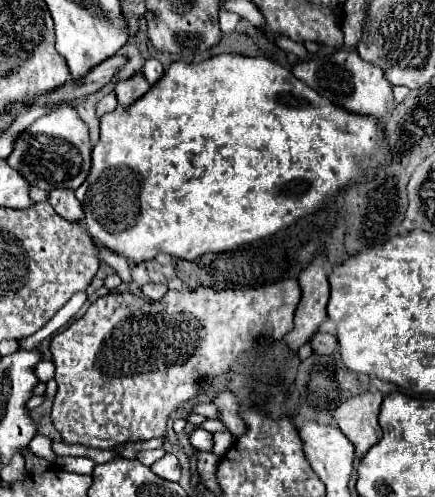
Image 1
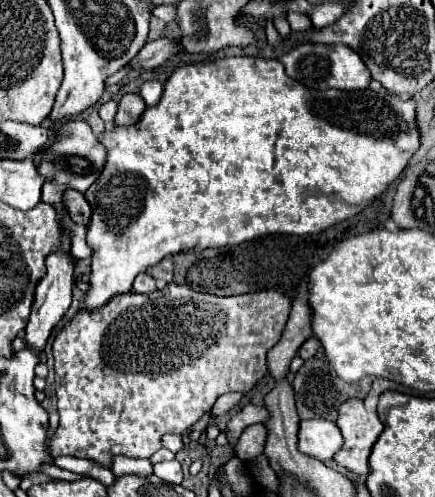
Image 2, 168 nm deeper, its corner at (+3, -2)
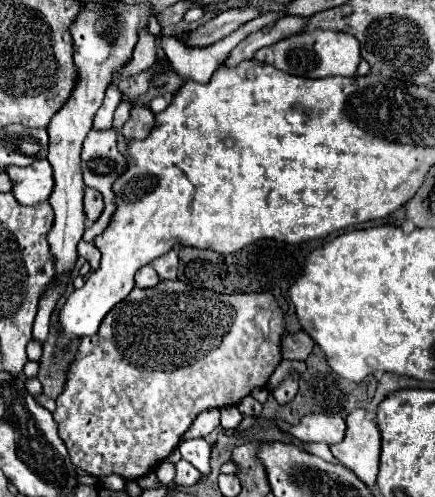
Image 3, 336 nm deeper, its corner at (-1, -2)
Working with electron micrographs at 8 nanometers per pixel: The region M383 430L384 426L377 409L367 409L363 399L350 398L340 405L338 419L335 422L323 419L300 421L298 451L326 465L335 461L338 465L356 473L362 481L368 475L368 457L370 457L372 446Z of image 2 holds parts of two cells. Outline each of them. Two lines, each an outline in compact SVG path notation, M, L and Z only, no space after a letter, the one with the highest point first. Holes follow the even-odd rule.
M350 398L340 405L335 424L340 429L344 444L334 461L356 473L361 481L365 480L372 446L384 430L377 409L367 409L363 399Z
M323 419L301 420L298 441L299 453L326 465L334 461L344 444L338 425Z

